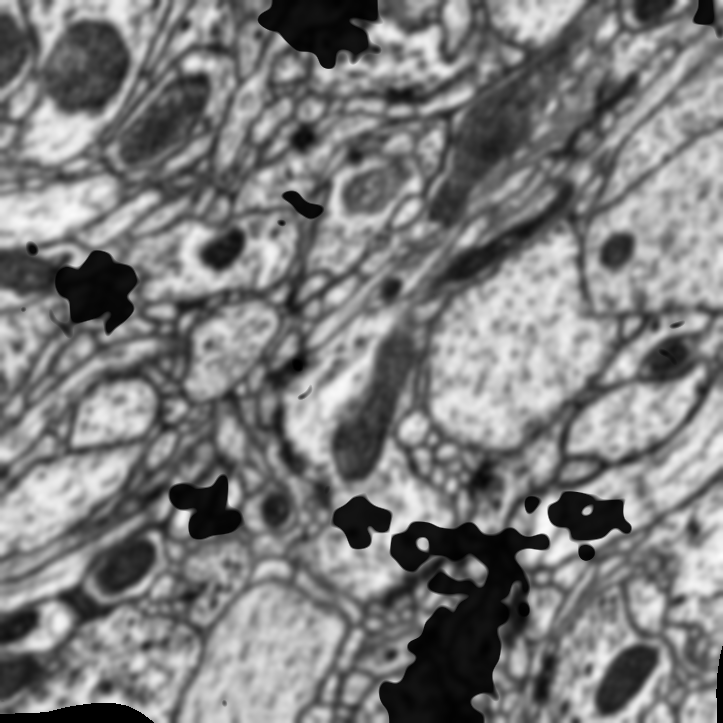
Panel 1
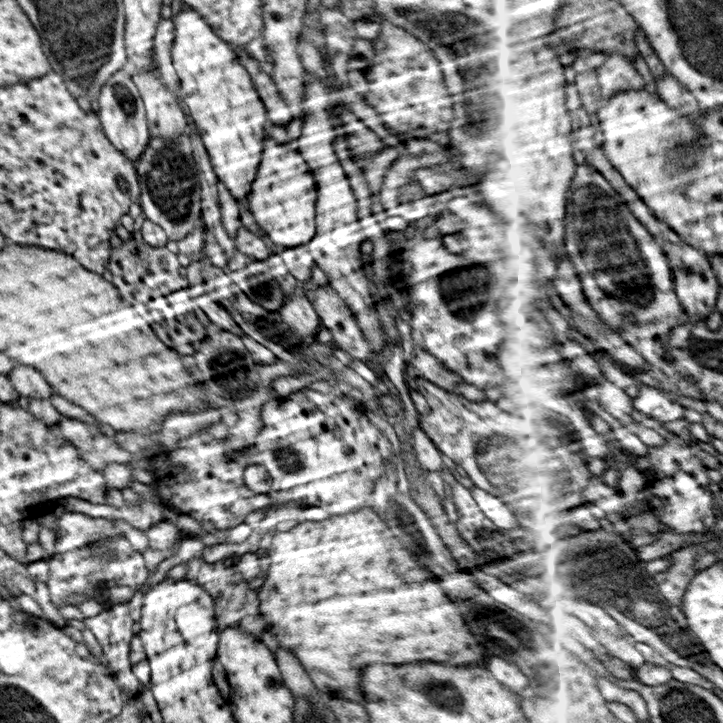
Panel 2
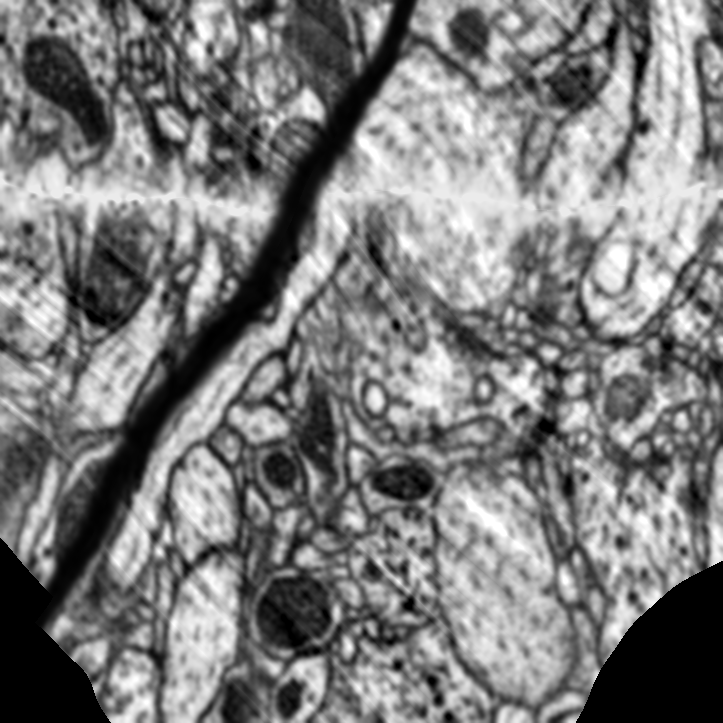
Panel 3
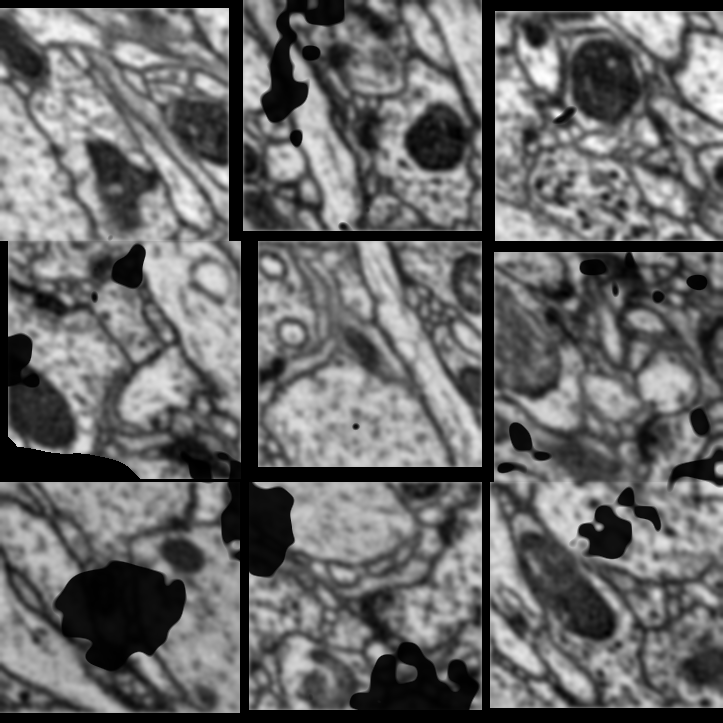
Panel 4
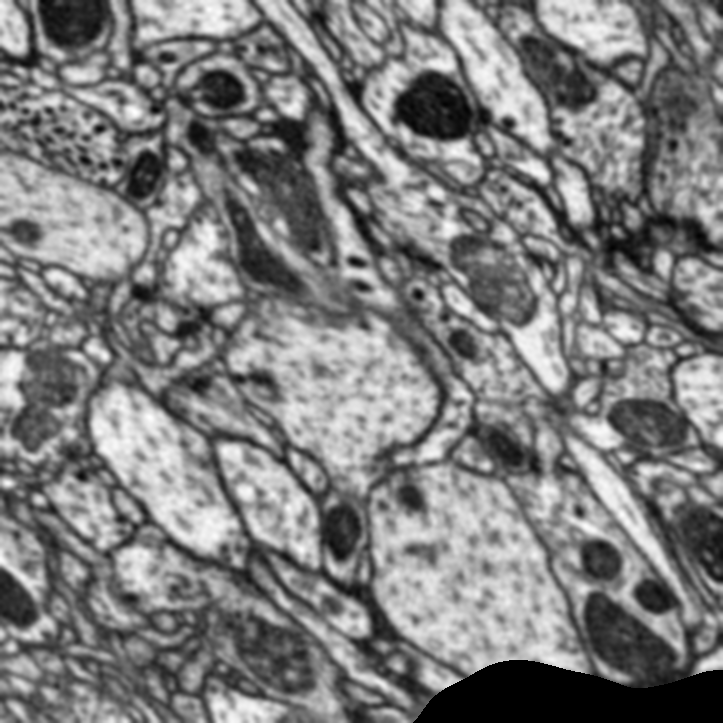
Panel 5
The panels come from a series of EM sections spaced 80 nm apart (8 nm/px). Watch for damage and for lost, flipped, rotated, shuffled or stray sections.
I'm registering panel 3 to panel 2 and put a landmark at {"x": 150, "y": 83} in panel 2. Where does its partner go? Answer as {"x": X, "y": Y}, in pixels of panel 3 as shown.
{"x": 250, "y": 693}

